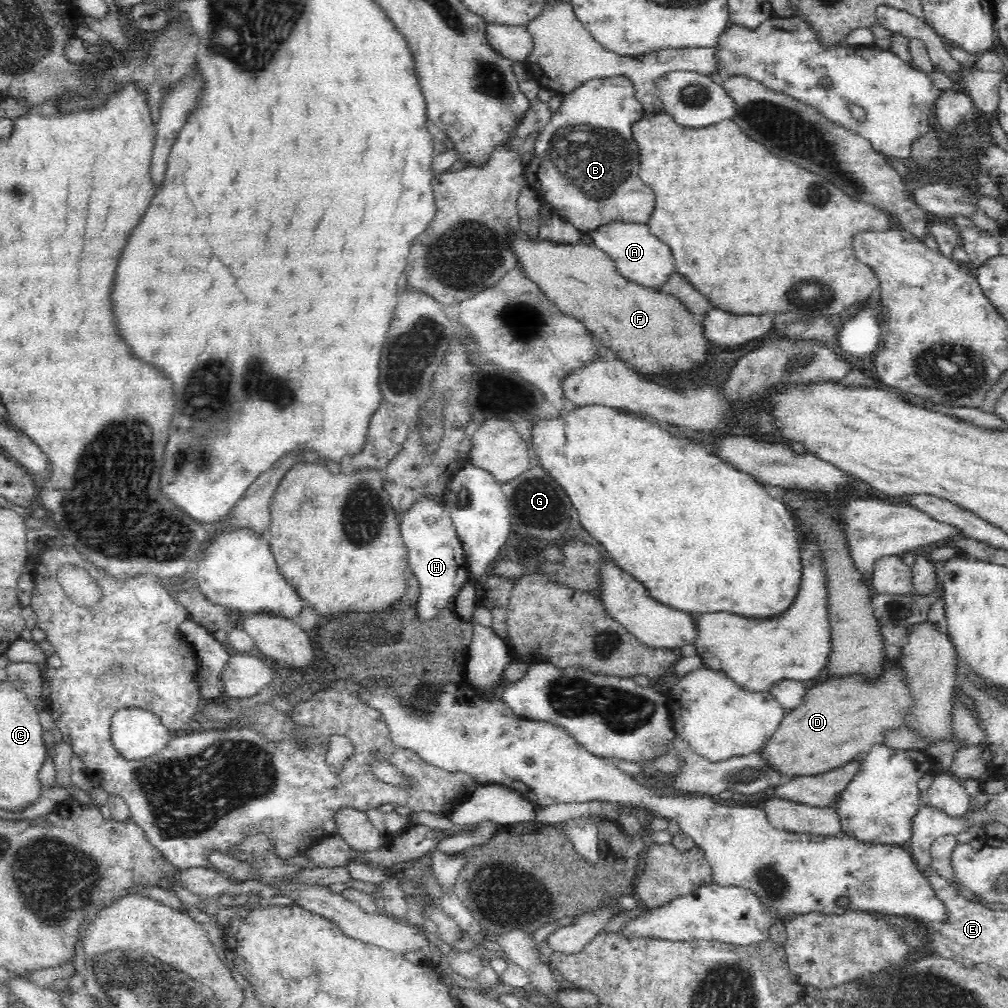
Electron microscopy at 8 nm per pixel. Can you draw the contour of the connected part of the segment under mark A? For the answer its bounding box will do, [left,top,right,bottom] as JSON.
[589,222,674,289]

